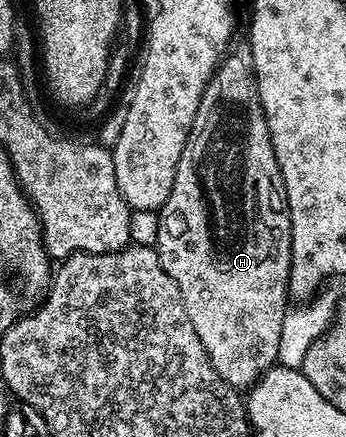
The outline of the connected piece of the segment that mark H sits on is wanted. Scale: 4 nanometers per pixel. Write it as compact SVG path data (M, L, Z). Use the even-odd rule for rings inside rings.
M233 48L225 56L220 66L216 68L215 75L208 81L206 91L202 91L202 99L198 103L198 111L194 115L194 123L190 127L190 135L186 139L186 147L182 147L182 159L178 159L174 187L170 191L166 203L158 211L160 215L158 239L154 248L166 275L170 275L170 279L174 279L174 283L182 295L186 315L190 315L190 323L194 323L194 331L198 331L198 339L202 339L202 347L206 347L214 371L218 371L218 375L222 375L222 379L226 379L226 383L230 383L234 388L247 391L256 384L256 380L266 370L278 362L282 323L290 308L288 280L292 270L292 220L288 210L282 171L278 167L278 159L274 155L274 143L270 139L270 131L266 127L266 115L262 111L262 99L258 95L256 72L252 66L252 51L251 48L243 48Z

